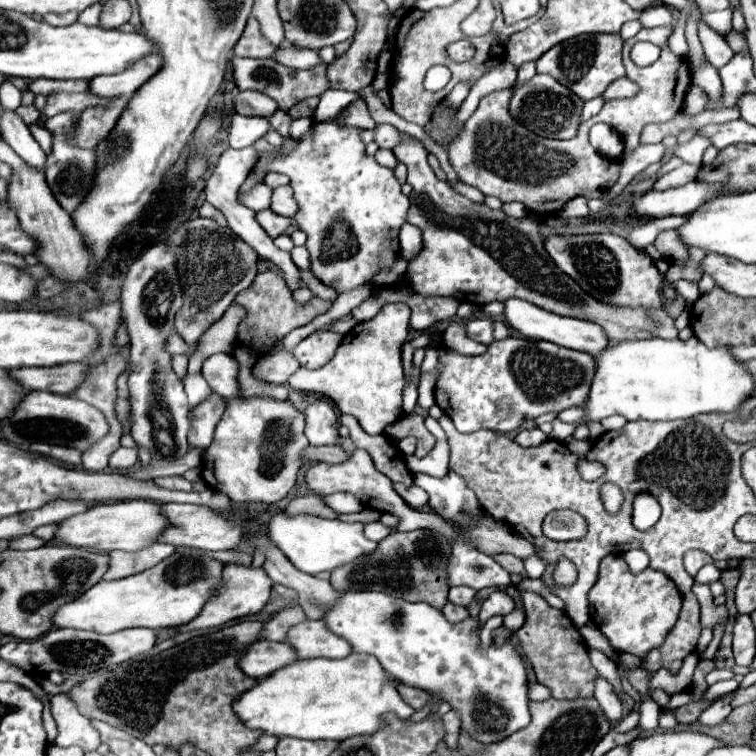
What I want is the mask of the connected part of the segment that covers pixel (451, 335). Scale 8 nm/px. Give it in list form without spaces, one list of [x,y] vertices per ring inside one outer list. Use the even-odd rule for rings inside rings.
[[[453,321],[443,333],[443,343],[447,347],[455,347],[459,353],[465,353],[465,355],[481,355],[481,353],[485,353],[487,345],[473,341],[467,335],[465,325],[467,325],[467,321]]]

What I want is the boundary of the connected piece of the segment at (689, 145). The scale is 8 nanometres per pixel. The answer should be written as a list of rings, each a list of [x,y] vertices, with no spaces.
[[[695,135],[691,141],[687,141],[683,145],[675,145],[671,155],[681,157],[683,161],[687,161],[691,165],[701,165],[701,157],[707,147],[711,147],[711,141],[705,139],[703,135]]]

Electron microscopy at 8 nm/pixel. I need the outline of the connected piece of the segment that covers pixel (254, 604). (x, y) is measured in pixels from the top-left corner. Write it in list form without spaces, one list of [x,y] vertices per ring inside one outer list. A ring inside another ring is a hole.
[[[225,565],[225,583],[221,585],[219,595],[215,595],[205,611],[201,611],[201,615],[197,619],[193,619],[193,623],[187,623],[185,627],[179,627],[177,631],[191,631],[191,629],[211,629],[211,627],[221,627],[233,619],[239,617],[247,617],[247,615],[255,615],[259,613],[265,603],[269,601],[271,595],[271,587],[273,581],[269,579],[269,575],[265,573],[263,567],[243,567],[243,565]]]

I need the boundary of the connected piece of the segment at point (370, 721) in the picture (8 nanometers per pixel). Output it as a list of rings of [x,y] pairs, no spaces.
[[[351,653],[345,659],[299,659],[289,667],[275,671],[261,679],[253,689],[245,691],[235,703],[235,713],[249,725],[249,729],[261,729],[267,735],[299,737],[299,739],[335,739],[343,741],[355,735],[371,735],[381,731],[387,721],[385,713],[395,713],[399,719],[409,719],[415,711],[401,699],[397,691],[397,679],[389,677],[381,663],[367,653]]]

